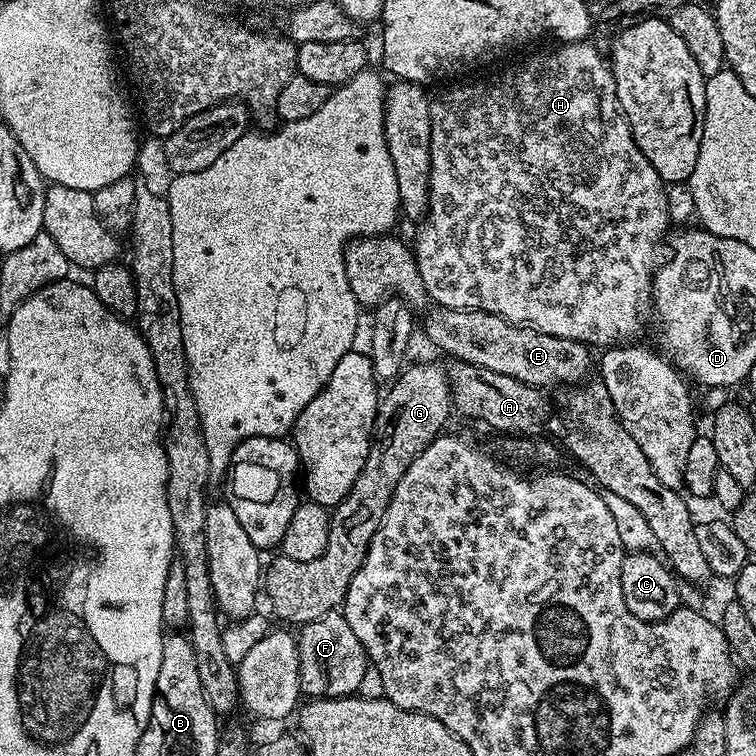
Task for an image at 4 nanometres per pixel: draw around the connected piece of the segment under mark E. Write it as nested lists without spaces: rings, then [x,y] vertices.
[[[432,306],[427,309],[428,317],[424,320],[424,332],[428,340],[436,348],[441,348],[446,355],[456,360],[465,360],[468,364],[482,366],[486,370],[494,370],[498,374],[506,374],[532,388],[548,390],[551,384],[559,386],[576,386],[585,379],[588,371],[593,371],[594,356],[590,353],[589,345],[579,344],[576,340],[558,338],[554,334],[540,332],[537,328],[529,328],[522,324],[513,324],[489,312],[479,312],[477,308],[442,308]]]

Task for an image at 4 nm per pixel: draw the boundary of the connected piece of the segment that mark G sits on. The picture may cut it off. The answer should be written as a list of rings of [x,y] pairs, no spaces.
[[[409,363],[404,371],[387,385],[388,393],[379,397],[376,405],[376,423],[374,425],[374,439],[370,450],[366,454],[366,462],[362,466],[362,470],[358,474],[358,478],[354,478],[354,486],[350,490],[350,494],[343,500],[341,504],[336,505],[330,512],[330,538],[326,542],[326,550],[322,554],[322,558],[314,558],[314,562],[294,562],[294,558],[286,558],[284,555],[277,555],[277,560],[272,565],[267,565],[266,571],[262,576],[262,588],[266,593],[268,592],[268,600],[272,603],[271,615],[277,616],[280,620],[289,620],[293,626],[302,624],[309,624],[314,618],[322,618],[322,614],[327,612],[337,611],[343,605],[346,598],[346,590],[350,586],[350,578],[354,578],[354,574],[358,574],[358,570],[362,566],[362,562],[366,558],[366,550],[370,546],[370,542],[374,538],[374,534],[378,530],[378,526],[382,522],[382,518],[386,514],[386,506],[390,506],[390,498],[394,494],[394,490],[398,490],[398,482],[402,482],[402,474],[406,474],[406,470],[410,466],[410,462],[414,458],[418,458],[418,454],[422,454],[422,450],[426,450],[426,446],[430,446],[430,442],[435,440],[437,436],[445,431],[444,423],[448,420],[448,415],[453,415],[454,409],[452,406],[452,384],[448,380],[447,367],[440,364],[412,364]]]

